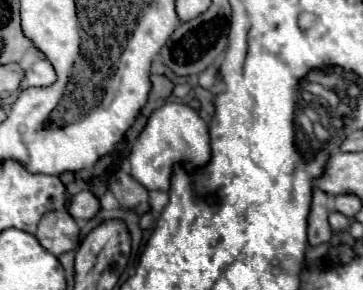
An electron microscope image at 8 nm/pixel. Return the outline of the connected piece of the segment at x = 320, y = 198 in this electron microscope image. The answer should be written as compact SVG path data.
M314 188L312 206L310 206L310 214L308 214L308 244L310 246L318 246L332 238L326 202L328 202L326 192L320 192L320 188Z

